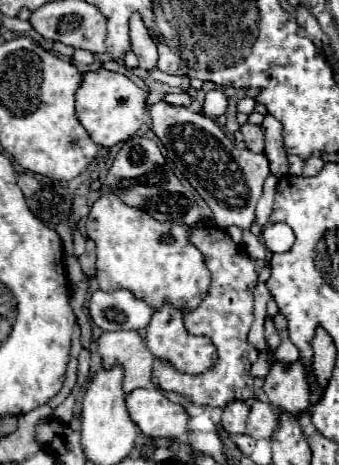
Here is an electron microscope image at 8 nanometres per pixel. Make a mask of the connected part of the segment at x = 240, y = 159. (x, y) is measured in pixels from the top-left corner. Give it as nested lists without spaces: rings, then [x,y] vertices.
[[[165,101],[149,105],[151,131],[161,139],[167,157],[175,163],[181,175],[193,185],[201,199],[211,207],[213,221],[221,229],[237,225],[243,229],[243,247],[253,259],[265,259],[265,247],[259,237],[251,235],[249,227],[255,221],[255,205],[263,193],[263,183],[271,175],[269,159],[261,153],[237,147],[221,127],[207,115],[195,113],[189,107],[175,107]]]

